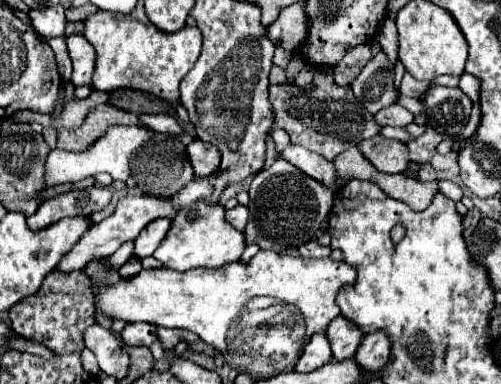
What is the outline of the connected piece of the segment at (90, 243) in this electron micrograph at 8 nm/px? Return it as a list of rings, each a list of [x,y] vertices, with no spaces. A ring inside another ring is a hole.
[[[127,195],[127,197],[121,197],[115,211],[105,217],[103,221],[95,223],[95,227],[91,227],[89,231],[85,231],[85,235],[79,239],[79,243],[73,247],[73,251],[67,251],[63,257],[61,257],[61,263],[57,265],[57,271],[73,271],[73,269],[85,269],[91,261],[95,259],[103,259],[107,255],[113,255],[121,243],[125,241],[133,241],[139,231],[151,223],[153,219],[161,219],[161,217],[167,217],[167,219],[173,219],[177,213],[173,211],[173,207],[169,207],[169,203],[165,203],[163,197],[149,197],[149,195],[141,195],[141,197],[133,197],[133,195]]]

